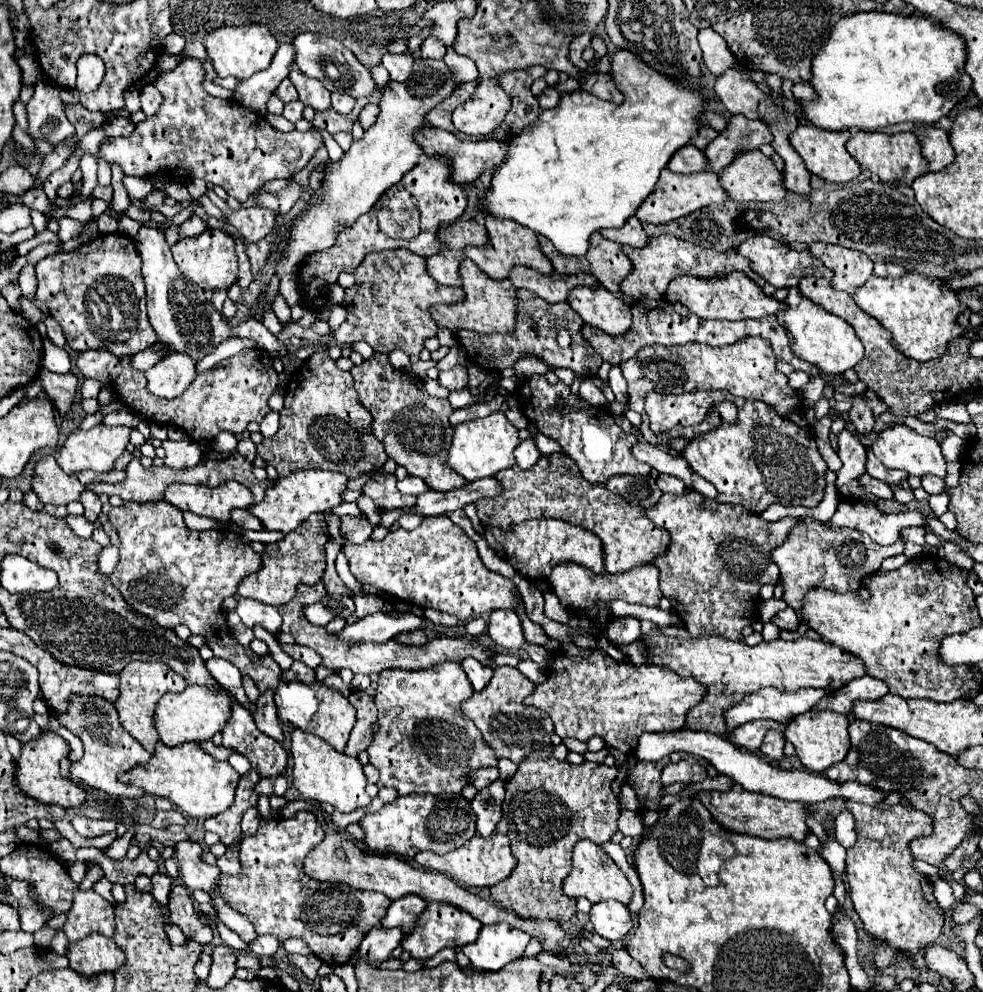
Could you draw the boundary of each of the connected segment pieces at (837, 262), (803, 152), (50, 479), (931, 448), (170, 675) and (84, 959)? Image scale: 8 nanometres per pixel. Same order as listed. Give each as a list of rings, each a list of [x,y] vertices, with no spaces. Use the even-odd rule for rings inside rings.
[[[814,242],[810,252],[834,272],[832,286],[836,290],[854,294],[874,274],[874,262],[862,252],[824,242]]]
[[[798,124],[798,128],[790,134],[790,142],[796,148],[796,152],[802,156],[806,168],[812,174],[824,178],[826,182],[836,182],[836,184],[850,182],[856,176],[860,176],[860,164],[844,148],[848,138],[850,138],[848,130],[846,132],[830,132],[824,128],[814,128],[814,124]]]
[[[44,456],[36,462],[32,490],[40,498],[42,504],[68,504],[80,498],[80,492],[90,482],[122,482],[126,476],[120,470],[110,472],[78,472],[78,476],[70,476],[58,468],[58,462],[52,456]]]
[[[892,424],[884,430],[878,432],[878,438],[872,444],[874,456],[888,468],[902,468],[912,476],[924,476],[924,474],[934,474],[944,478],[946,476],[946,462],[940,450],[940,444],[934,438],[920,436],[906,424]]]
[[[130,662],[122,672],[120,672],[120,696],[114,702],[118,714],[120,714],[120,724],[124,730],[128,730],[150,754],[154,752],[154,746],[158,742],[158,732],[154,728],[154,706],[166,692],[182,692],[186,688],[186,680],[178,676],[170,666],[162,662]]]
[[[102,934],[78,940],[78,944],[68,944],[66,958],[70,960],[70,968],[84,976],[94,976],[106,970],[114,972],[126,960],[124,952],[114,944],[114,940]]]

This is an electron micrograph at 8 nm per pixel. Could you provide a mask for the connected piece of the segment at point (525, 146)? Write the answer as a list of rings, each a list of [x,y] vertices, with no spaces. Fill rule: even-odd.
[[[616,50],[610,56],[610,76],[616,82],[618,90],[624,94],[624,102],[620,106],[606,102],[606,100],[598,100],[594,94],[586,92],[586,90],[574,90],[574,92],[564,92],[560,94],[560,102],[558,106],[554,106],[552,110],[544,110],[538,120],[534,124],[530,124],[522,134],[518,134],[514,140],[510,140],[508,146],[508,158],[506,162],[494,172],[492,176],[492,188],[486,192],[484,196],[484,208],[488,214],[494,214],[498,218],[512,218],[518,224],[546,236],[558,252],[562,254],[576,254],[582,256],[588,250],[588,238],[592,232],[596,230],[604,230],[604,228],[622,228],[622,224],[636,214],[636,210],[640,208],[640,204],[646,200],[646,196],[650,196],[650,192],[654,192],[656,184],[658,184],[658,176],[662,172],[662,168],[666,168],[666,164],[670,162],[670,158],[674,156],[676,150],[680,150],[682,146],[690,144],[692,138],[698,136],[698,130],[702,128],[700,118],[704,116],[704,106],[706,106],[706,96],[702,94],[700,88],[686,88],[682,84],[676,84],[674,80],[670,80],[668,76],[662,76],[662,72],[658,72],[656,68],[650,68],[646,62],[638,60],[636,54],[632,54],[630,50]]]

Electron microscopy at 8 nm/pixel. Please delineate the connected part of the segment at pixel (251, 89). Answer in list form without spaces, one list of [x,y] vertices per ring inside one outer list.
[[[282,44],[278,52],[274,54],[272,64],[258,72],[258,76],[252,76],[248,80],[242,80],[238,90],[234,92],[234,100],[246,106],[248,110],[254,110],[258,114],[266,114],[266,102],[272,96],[274,88],[288,78],[290,68],[294,64],[294,46]]]

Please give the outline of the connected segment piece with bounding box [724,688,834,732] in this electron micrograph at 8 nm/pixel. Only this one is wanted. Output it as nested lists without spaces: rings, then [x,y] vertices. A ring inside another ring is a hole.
[[[760,688],[748,694],[740,704],[726,712],[726,724],[730,732],[750,720],[776,720],[788,724],[792,718],[810,712],[818,700],[832,696],[830,688],[798,688],[798,692],[778,692],[776,688]]]

